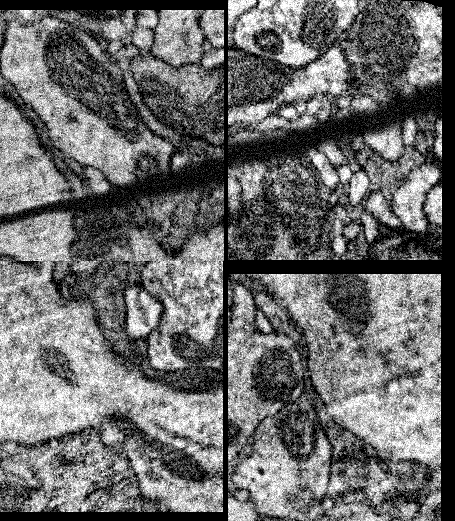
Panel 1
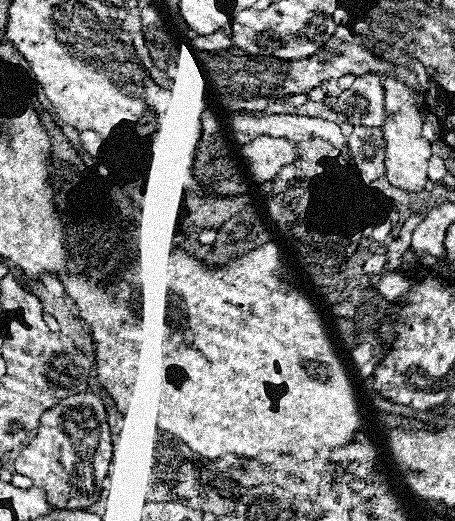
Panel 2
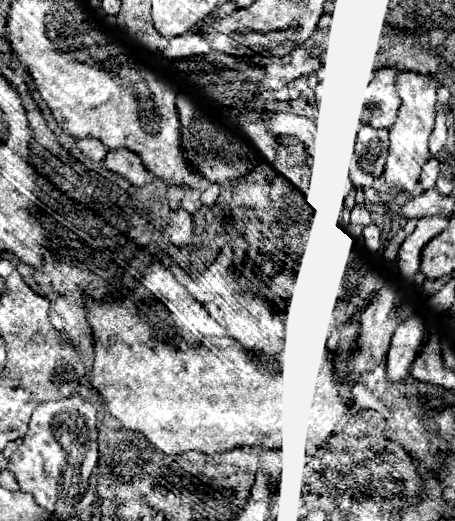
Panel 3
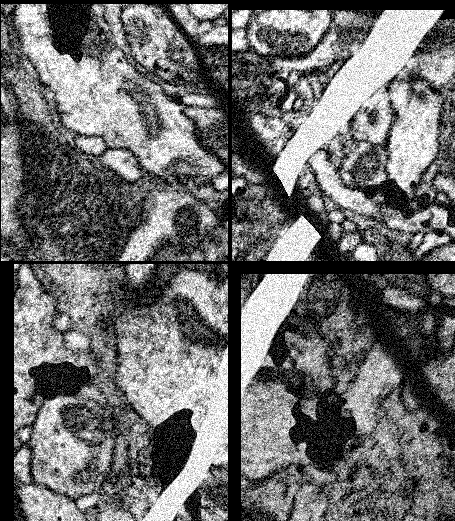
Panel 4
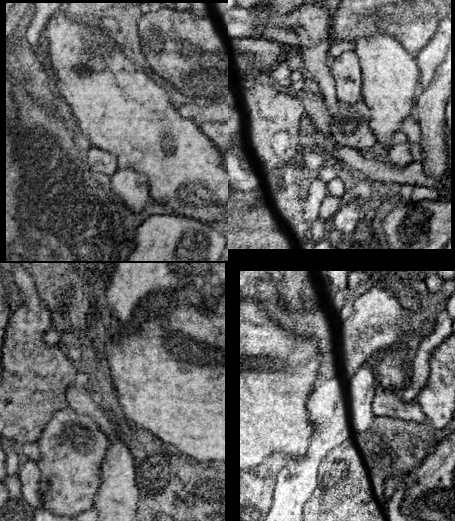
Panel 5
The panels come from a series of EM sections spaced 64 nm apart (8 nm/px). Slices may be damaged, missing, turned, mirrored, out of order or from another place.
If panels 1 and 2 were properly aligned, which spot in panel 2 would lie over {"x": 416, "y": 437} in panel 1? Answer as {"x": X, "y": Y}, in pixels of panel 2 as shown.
{"x": 233, "y": 429}

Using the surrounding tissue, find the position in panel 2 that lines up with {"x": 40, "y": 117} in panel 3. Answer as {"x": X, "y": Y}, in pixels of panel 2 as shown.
{"x": 45, "y": 114}

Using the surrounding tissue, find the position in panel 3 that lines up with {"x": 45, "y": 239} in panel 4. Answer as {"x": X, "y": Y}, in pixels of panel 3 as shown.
{"x": 44, "y": 243}

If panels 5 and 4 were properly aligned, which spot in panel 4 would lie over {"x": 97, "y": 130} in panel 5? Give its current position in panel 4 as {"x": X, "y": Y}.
{"x": 81, "y": 114}

